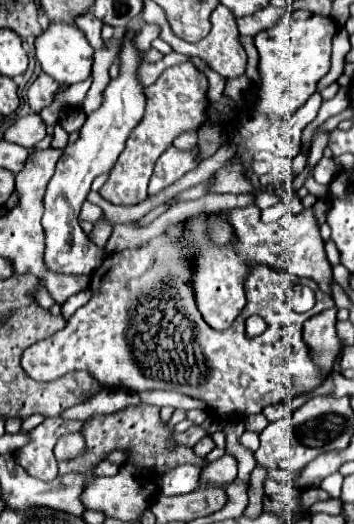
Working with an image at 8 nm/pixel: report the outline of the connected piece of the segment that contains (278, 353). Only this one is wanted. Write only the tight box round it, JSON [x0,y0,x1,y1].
[24,231,334,421]

